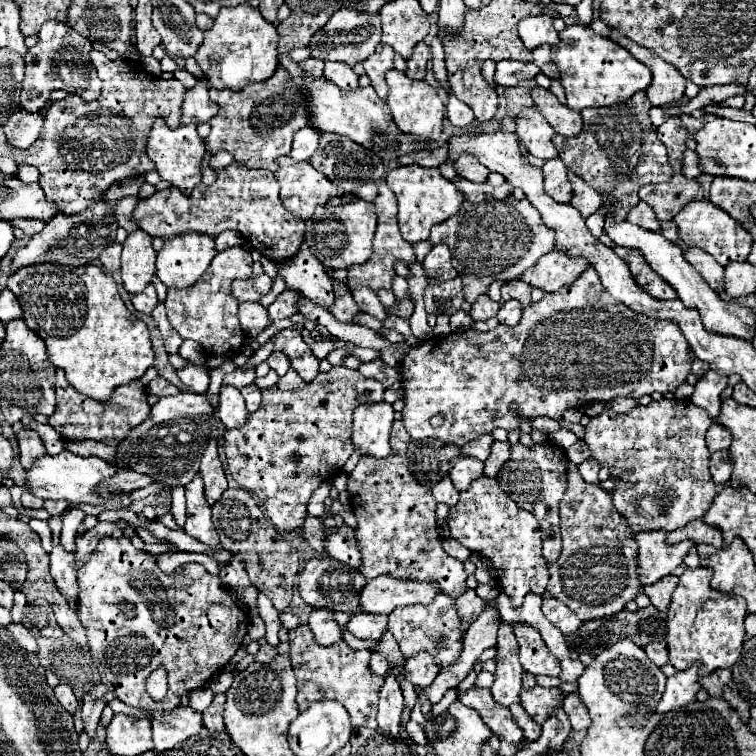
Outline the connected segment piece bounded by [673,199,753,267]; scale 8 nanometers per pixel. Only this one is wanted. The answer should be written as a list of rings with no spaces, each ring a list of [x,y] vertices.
[[[691,201],[683,207],[683,211],[679,215],[675,215],[675,225],[679,231],[679,239],[687,245],[687,247],[699,247],[705,253],[713,255],[717,259],[719,265],[727,267],[733,261],[747,261],[747,255],[751,251],[753,239],[751,233],[747,233],[741,223],[737,223],[731,215],[723,213],[723,209],[719,209],[717,205],[713,205],[711,201]]]

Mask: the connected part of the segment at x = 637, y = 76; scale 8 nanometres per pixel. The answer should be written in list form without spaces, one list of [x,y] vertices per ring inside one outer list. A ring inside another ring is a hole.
[[[571,25],[561,33],[561,43],[553,47],[553,63],[559,69],[561,83],[567,93],[567,107],[573,111],[583,111],[585,107],[609,107],[623,103],[637,91],[645,91],[651,83],[651,71],[639,63],[627,49],[611,39],[593,33],[591,27]]]

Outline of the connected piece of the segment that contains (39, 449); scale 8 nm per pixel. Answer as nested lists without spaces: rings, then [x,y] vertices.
[[[35,433],[19,435],[17,443],[19,443],[19,461],[21,461],[23,469],[29,469],[37,457],[45,455],[43,441]]]

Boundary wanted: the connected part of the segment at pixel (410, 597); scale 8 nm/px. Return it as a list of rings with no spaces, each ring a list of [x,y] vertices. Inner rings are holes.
[[[375,577],[371,579],[359,595],[359,611],[363,613],[393,613],[397,605],[415,605],[435,599],[439,589],[435,583],[421,581],[403,581],[397,577]]]

